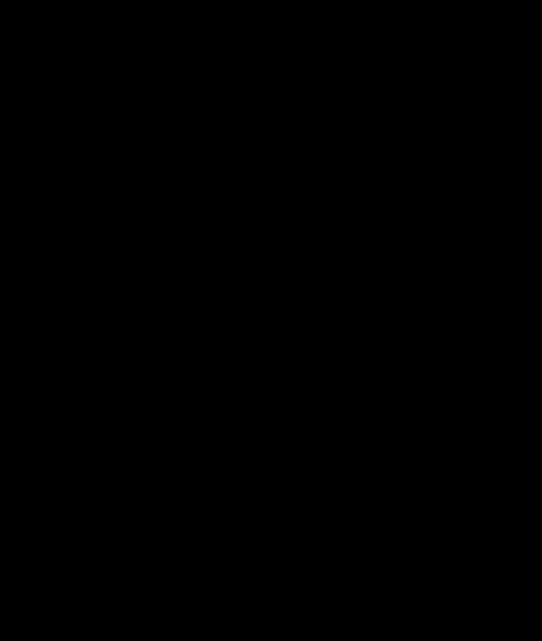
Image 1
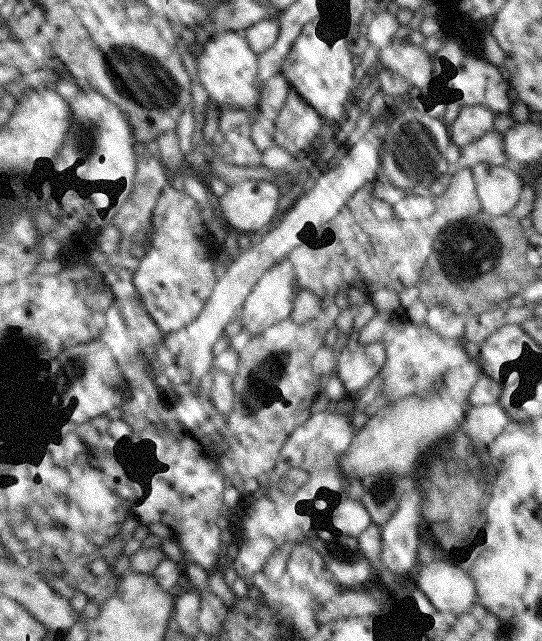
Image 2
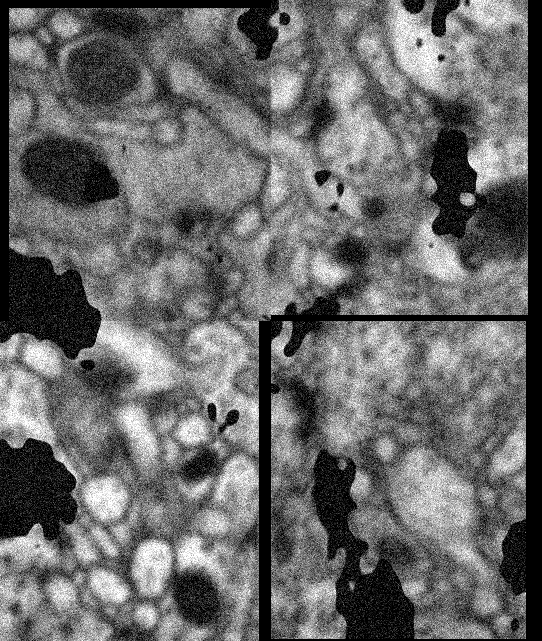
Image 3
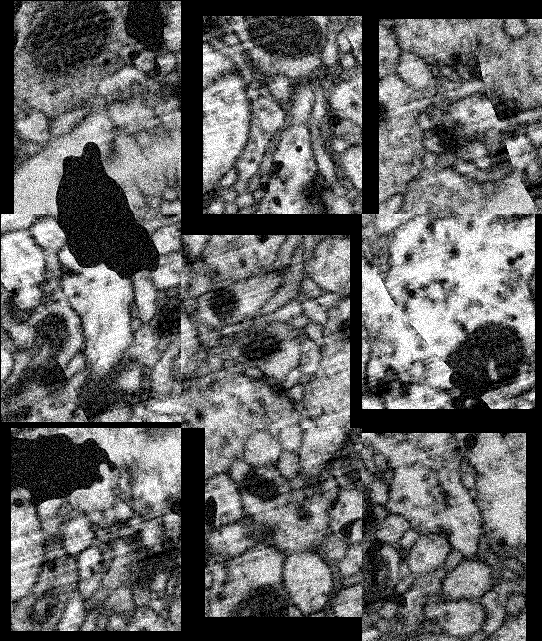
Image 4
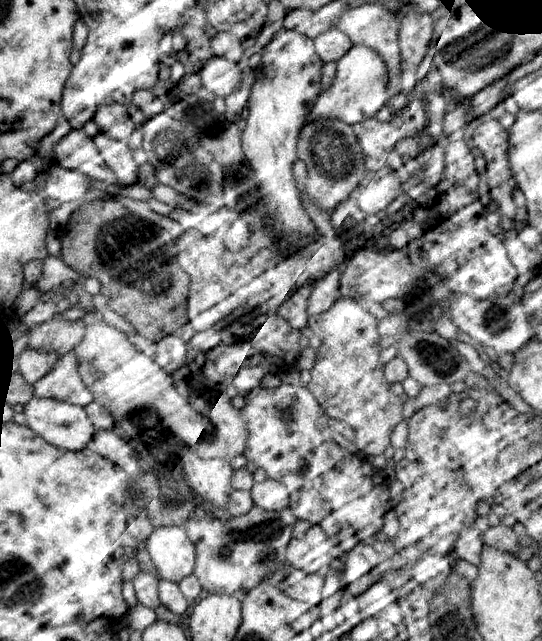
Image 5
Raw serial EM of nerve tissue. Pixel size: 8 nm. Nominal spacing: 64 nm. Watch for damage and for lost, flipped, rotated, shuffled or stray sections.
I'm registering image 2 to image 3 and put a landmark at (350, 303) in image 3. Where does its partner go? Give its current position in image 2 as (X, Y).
(179, 444)

